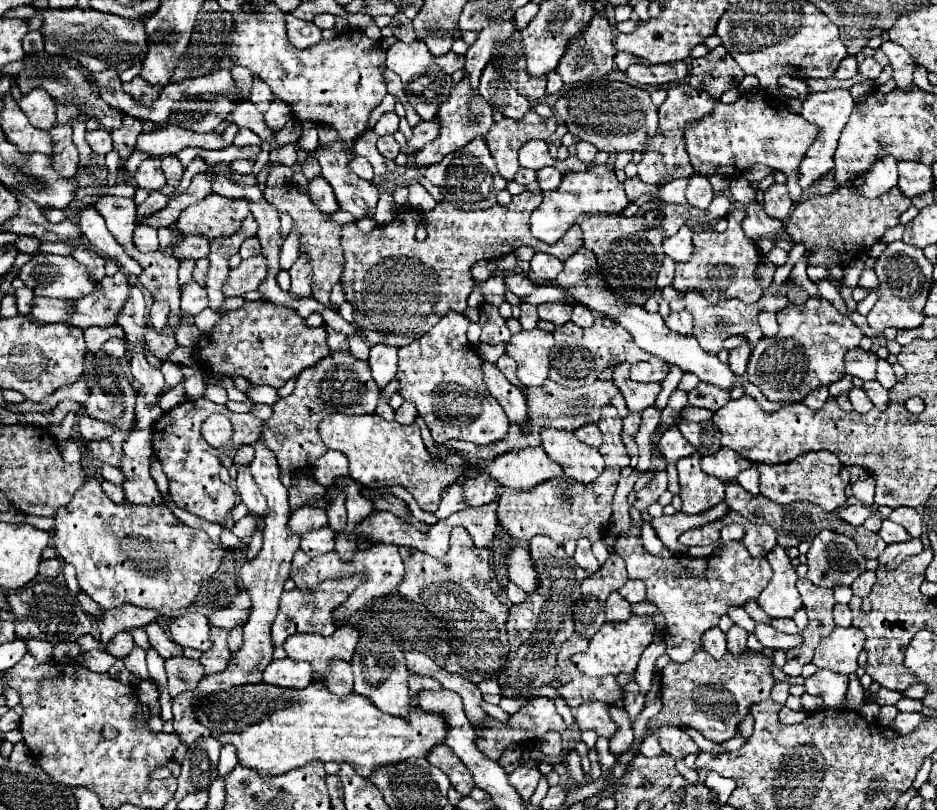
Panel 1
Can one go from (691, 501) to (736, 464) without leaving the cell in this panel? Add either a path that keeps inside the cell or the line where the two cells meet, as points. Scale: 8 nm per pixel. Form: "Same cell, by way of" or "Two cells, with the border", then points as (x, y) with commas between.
Two cells, with the border (701, 457), (701, 469), (704, 470), (706, 474), (711, 474), (712, 476), (715, 476), (717, 479), (719, 479), (721, 483), (724, 483)

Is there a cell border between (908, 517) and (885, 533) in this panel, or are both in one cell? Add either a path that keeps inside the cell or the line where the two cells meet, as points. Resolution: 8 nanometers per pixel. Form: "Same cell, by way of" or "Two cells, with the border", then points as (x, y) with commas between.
Two cells, with the border (889, 519), (892, 520), (893, 523), (900, 524), (900, 526), (903, 526), (908, 531), (908, 534), (910, 534), (910, 536), (913, 537)

